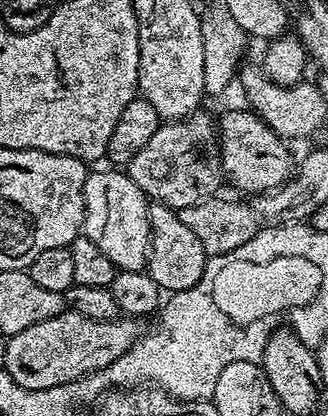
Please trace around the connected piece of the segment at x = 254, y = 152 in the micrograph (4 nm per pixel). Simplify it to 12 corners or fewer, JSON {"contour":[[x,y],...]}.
{"contour":[[255,112],[218,120],[220,163],[259,194],[294,175],[287,143]]}

